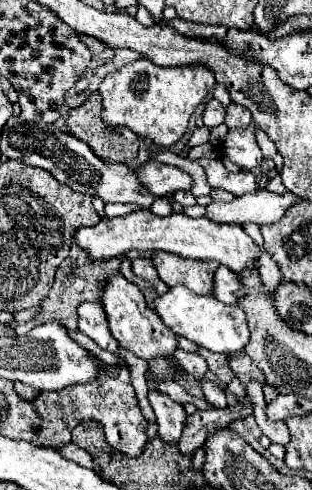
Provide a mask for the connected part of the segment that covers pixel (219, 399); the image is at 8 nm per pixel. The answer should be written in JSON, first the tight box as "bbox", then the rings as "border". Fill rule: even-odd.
{"bbox":[203,381,227,407],"border":[[[203,381],[203,393],[207,403],[211,403],[213,407],[227,407],[227,399],[225,399],[225,389],[211,383],[211,381]]]}

